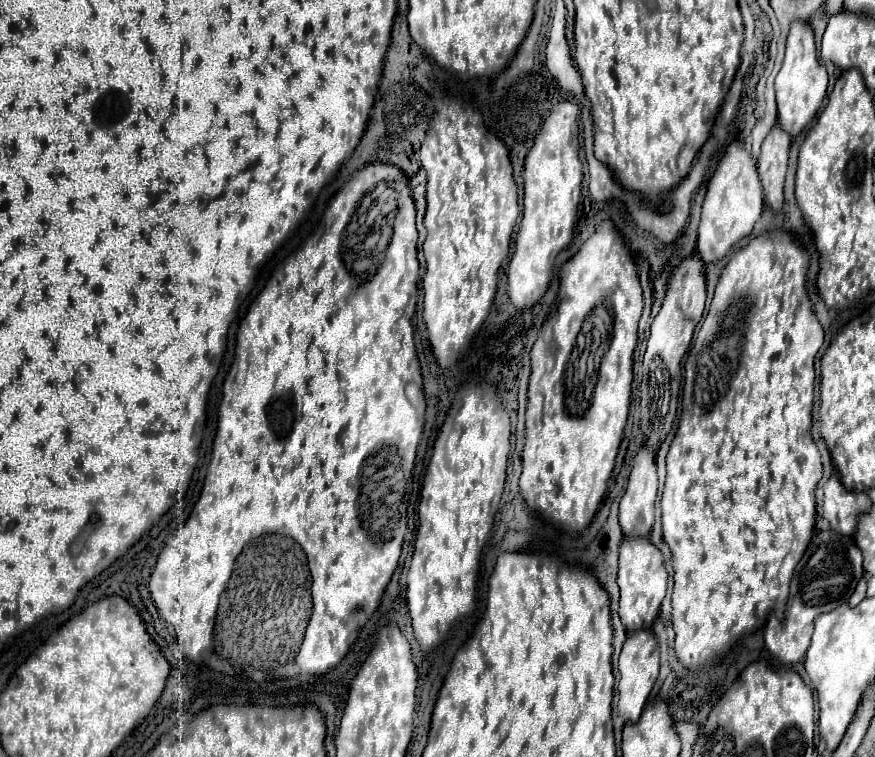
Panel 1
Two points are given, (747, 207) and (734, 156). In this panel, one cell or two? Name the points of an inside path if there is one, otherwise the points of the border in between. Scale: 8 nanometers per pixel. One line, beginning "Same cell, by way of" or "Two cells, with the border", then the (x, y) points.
Same cell, by way of (733, 183)

